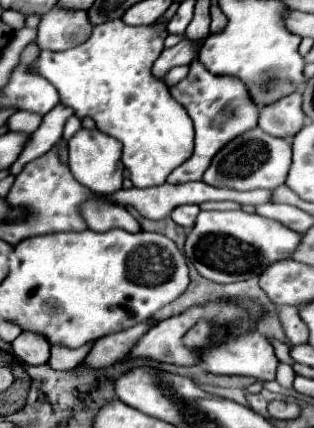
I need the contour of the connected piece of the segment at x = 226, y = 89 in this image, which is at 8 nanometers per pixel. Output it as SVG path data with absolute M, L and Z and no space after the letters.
M191 63L187 77L181 79L177 85L169 87L169 93L179 105L185 107L185 111L193 119L195 149L193 149L193 155L167 177L167 183L201 181L203 171L207 169L207 163L211 163L219 147L235 139L235 135L241 135L243 131L249 131L251 127L257 125L259 107L255 107L255 103L247 99L247 93L243 91L243 83L239 83L239 79L211 75L201 63Z

